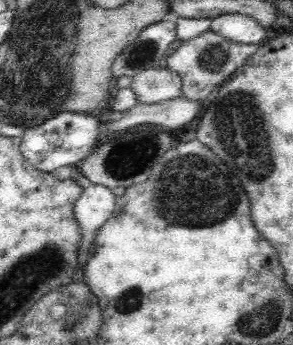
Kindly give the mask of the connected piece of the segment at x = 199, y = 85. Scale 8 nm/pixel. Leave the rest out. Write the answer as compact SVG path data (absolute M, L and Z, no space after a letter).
M208 29L190 41L177 43L170 50L165 65L182 78L182 89L178 97L205 104L219 86L240 70L248 62L249 57L263 46L263 42L256 41L256 43L244 45L220 37Z

